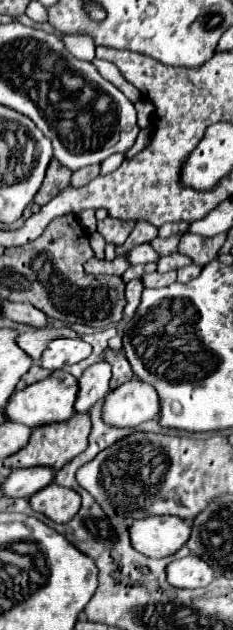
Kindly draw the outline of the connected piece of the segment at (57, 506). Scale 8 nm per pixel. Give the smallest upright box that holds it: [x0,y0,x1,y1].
[29,483,81,523]

